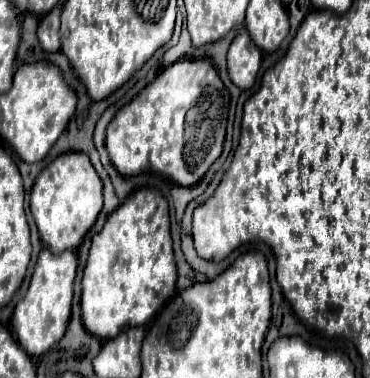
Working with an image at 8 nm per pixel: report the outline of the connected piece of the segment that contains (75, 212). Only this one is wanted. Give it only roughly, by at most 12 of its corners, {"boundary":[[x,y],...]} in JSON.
{"boundary":[[63,153],[31,191],[41,241],[79,247],[103,205],[85,153]]}

